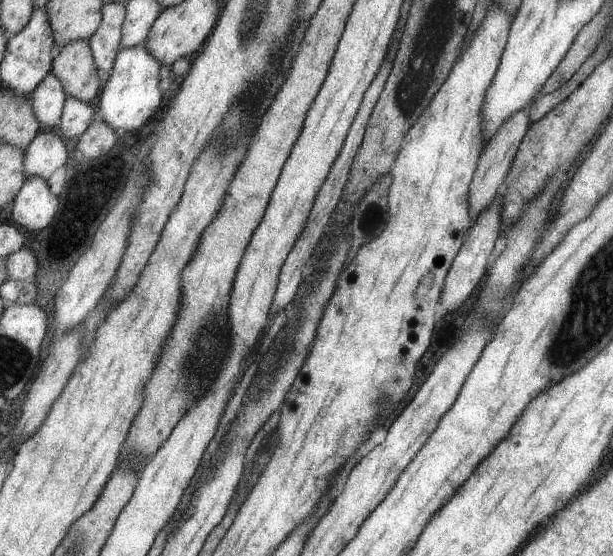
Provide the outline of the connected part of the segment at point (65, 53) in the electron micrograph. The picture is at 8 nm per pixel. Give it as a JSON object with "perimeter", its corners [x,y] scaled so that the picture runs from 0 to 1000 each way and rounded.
{"perimeter":[[[142,72],[109,77],[86,106],[85,131],[98,144],[104,164],[139,183],[163,167],[160,126]]]}

